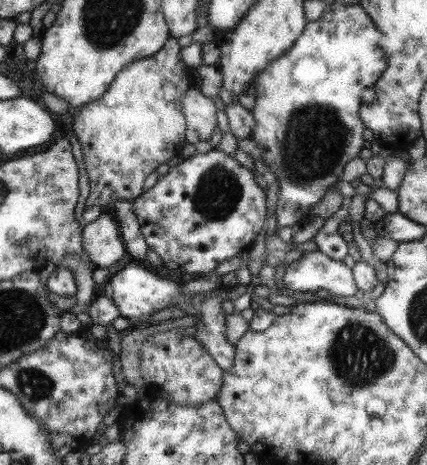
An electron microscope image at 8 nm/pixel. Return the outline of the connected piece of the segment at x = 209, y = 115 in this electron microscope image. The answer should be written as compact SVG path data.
M195 88L183 91L182 106L188 143L194 145L199 141L209 141L213 129L217 126L216 104Z

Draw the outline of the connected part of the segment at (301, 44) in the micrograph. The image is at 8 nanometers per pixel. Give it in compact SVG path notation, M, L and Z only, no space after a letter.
M333 1L324 5L318 20L306 23L306 28L295 40L294 46L271 61L259 75L255 75L251 90L255 105L251 109L255 128L250 139L263 146L263 164L269 167L277 179L279 196L275 208L277 227L296 225L311 217L304 216L308 209L319 202L329 186L341 178L343 166L355 158L363 146L363 123L357 116L359 92L365 86L374 85L387 67L387 58L379 48L381 32L370 16L358 4L347 6Z

